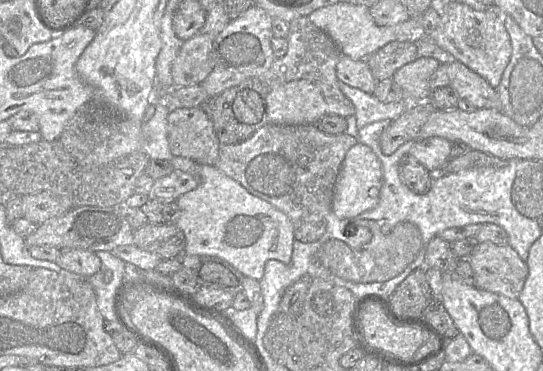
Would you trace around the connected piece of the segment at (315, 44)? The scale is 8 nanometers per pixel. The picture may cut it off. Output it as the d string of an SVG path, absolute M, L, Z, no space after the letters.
M299 16L294 19L289 24L289 32L287 36L288 40L288 50L286 54L279 58L275 59L270 68L260 77L251 77L251 78L260 78L271 90L272 87L276 87L283 83L287 83L295 80L307 80L316 85L325 100L326 103L326 115L339 115L341 117L348 117L355 114L355 107L351 100L347 98L339 88L338 78L336 75L336 66L341 57L341 52L333 40L321 29L315 26L309 19L308 16Z

